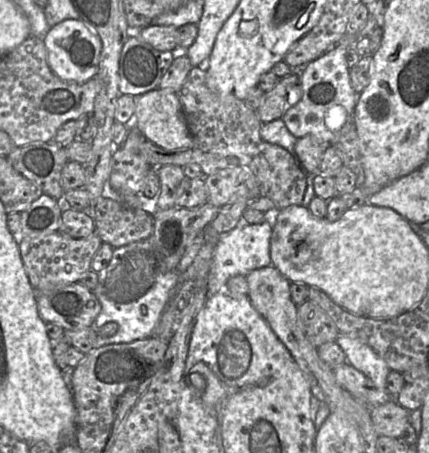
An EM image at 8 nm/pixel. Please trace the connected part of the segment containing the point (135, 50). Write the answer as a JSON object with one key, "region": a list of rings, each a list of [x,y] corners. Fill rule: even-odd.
{"region":[[[132,33],[120,55],[119,92],[136,97],[156,89],[176,54],[175,50],[156,50]]]}

